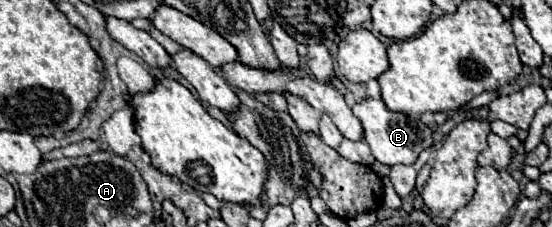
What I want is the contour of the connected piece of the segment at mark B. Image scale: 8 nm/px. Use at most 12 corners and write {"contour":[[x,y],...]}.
{"contour":[[382,100],[352,106],[382,164],[412,164],[432,146],[418,116]]}

